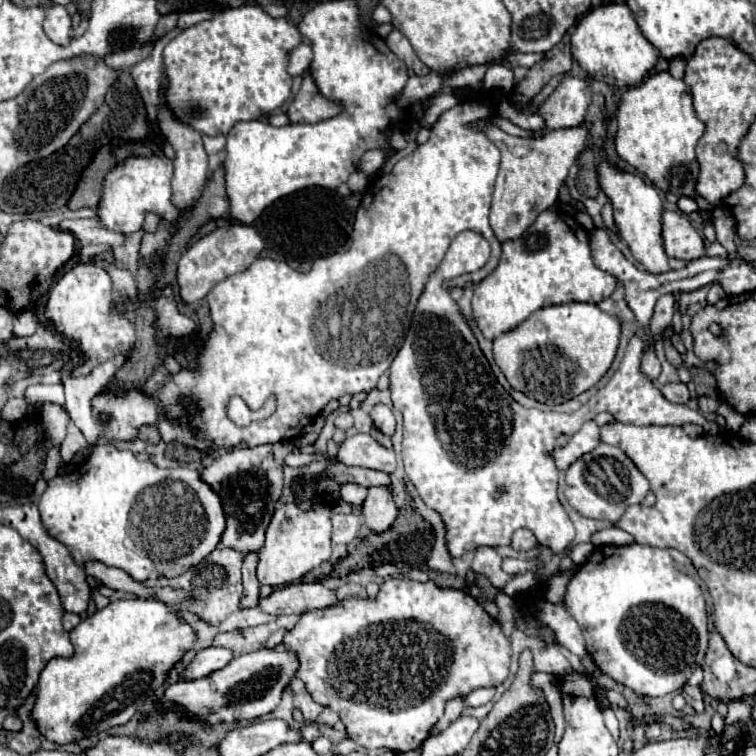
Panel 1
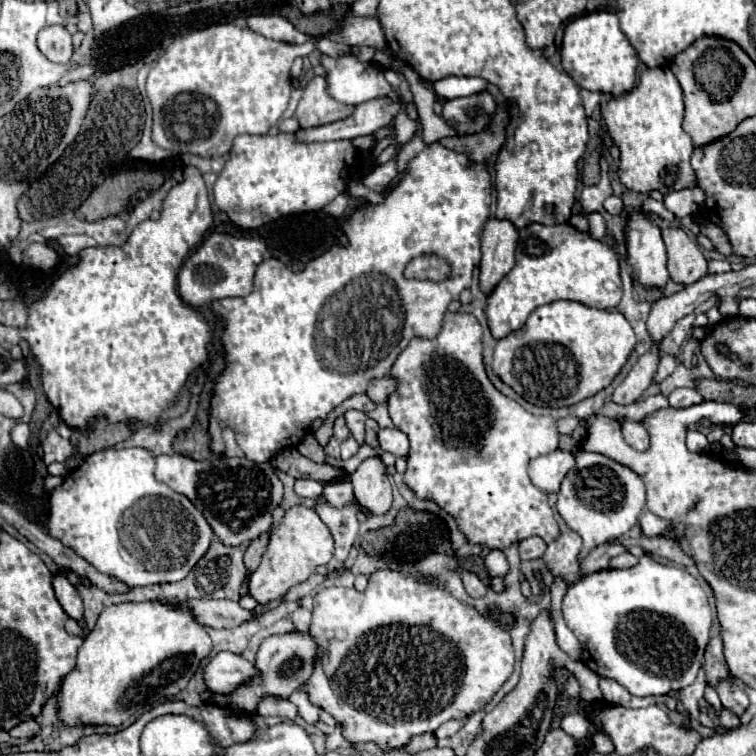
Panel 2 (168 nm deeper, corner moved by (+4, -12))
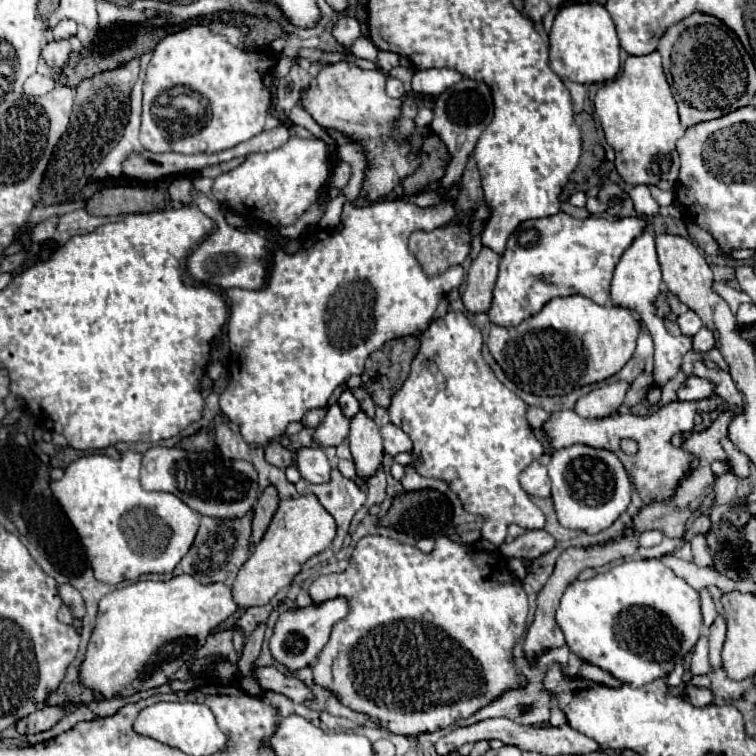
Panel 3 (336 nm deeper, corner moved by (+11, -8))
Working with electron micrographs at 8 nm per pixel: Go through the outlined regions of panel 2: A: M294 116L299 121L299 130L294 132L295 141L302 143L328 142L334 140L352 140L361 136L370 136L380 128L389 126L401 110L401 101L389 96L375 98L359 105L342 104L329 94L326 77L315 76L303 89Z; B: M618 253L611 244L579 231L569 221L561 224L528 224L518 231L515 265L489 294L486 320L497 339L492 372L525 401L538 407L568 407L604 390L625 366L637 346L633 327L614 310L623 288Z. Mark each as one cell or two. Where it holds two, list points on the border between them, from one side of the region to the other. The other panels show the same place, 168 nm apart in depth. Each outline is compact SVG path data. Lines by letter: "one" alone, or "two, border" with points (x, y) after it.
A: two, border (356, 105), (353, 111), (342, 119), (313, 127), (299, 127)
B: two, border (613, 309), (591, 307), (571, 299), (550, 301), (538, 306), (520, 327), (497, 340)

